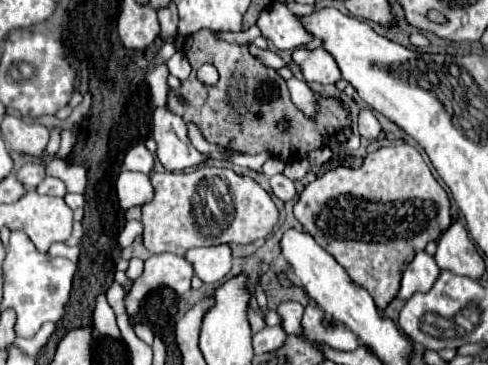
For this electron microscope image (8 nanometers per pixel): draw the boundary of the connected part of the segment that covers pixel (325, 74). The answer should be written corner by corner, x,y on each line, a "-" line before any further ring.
305,47
293,51
293,61
299,65
305,81
317,81
317,83
337,83
341,79
341,71
329,51
315,49
307,51

